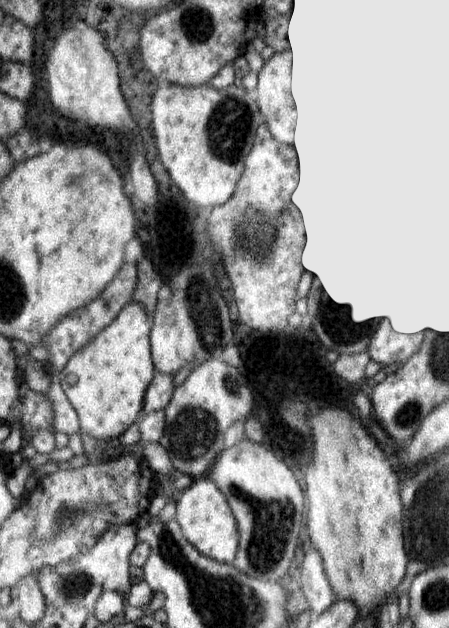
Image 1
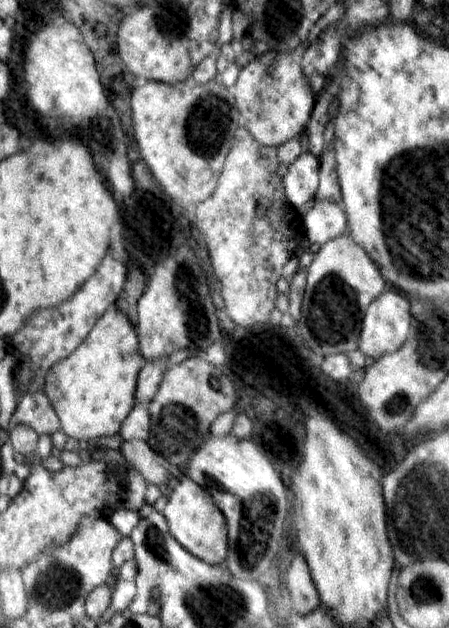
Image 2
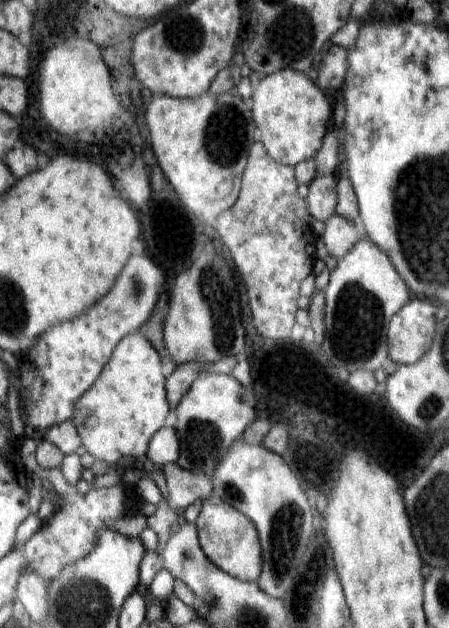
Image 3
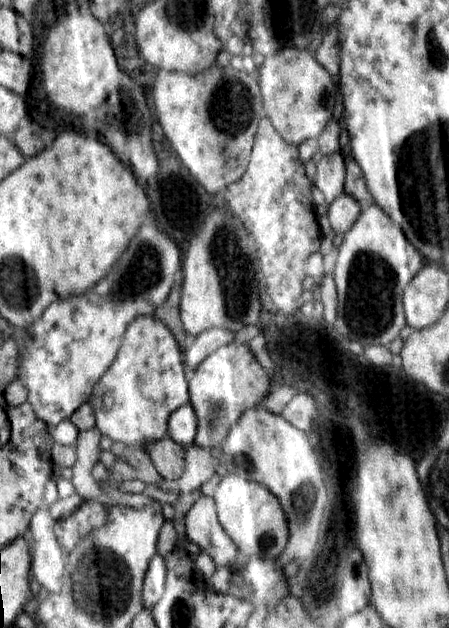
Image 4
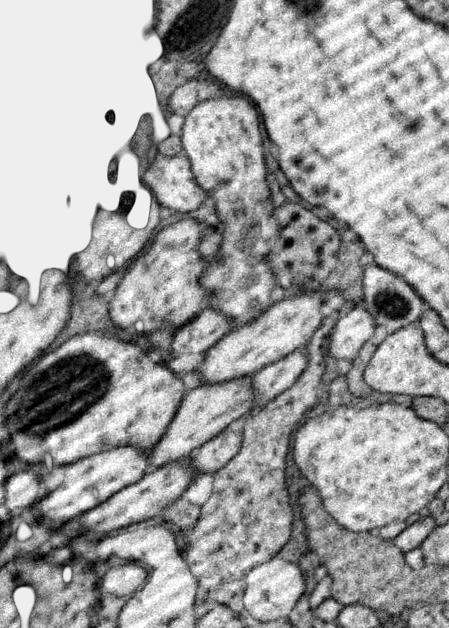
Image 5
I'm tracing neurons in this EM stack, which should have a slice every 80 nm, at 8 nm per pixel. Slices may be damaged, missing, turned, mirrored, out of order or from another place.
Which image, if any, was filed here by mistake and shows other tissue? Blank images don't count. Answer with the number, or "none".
5

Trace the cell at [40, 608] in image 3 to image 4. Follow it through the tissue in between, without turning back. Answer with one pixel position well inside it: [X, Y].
[49, 561]

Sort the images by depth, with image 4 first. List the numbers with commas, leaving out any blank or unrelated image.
4, 3, 2, 1

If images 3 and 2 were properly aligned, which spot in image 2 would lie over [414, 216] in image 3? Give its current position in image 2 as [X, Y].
[392, 205]

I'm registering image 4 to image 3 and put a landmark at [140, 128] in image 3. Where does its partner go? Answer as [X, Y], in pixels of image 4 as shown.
[149, 107]

